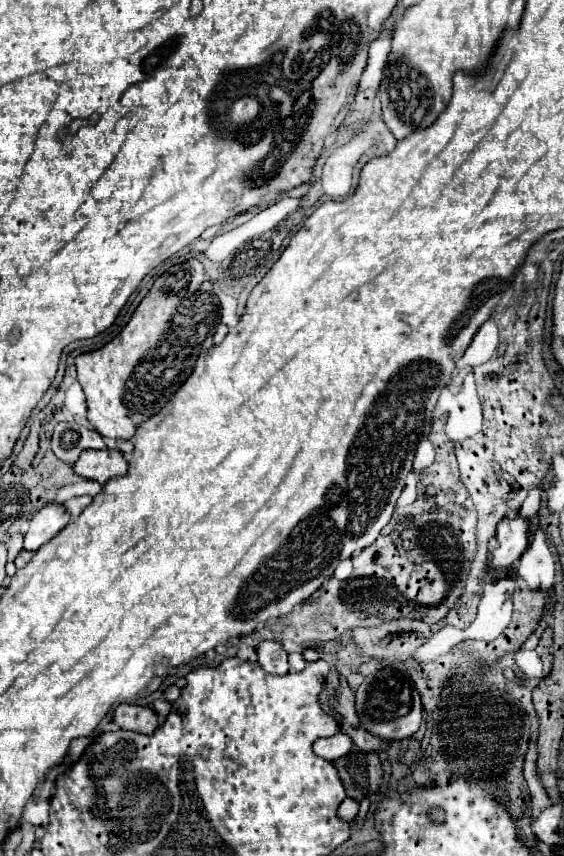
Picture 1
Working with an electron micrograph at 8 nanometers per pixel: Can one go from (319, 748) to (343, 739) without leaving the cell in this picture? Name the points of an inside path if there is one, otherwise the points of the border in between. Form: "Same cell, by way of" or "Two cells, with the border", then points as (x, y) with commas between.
Same cell, by way of (332, 752)

